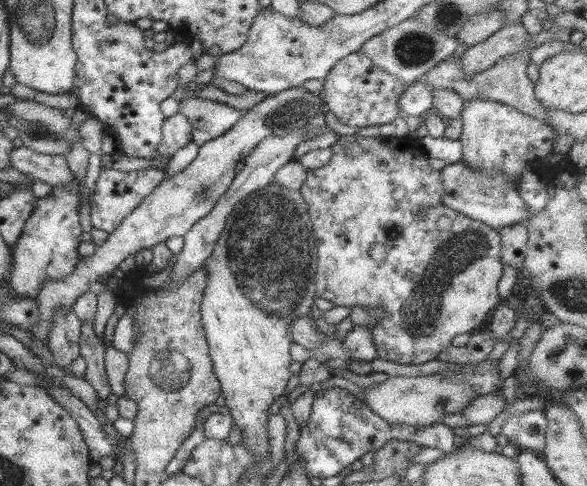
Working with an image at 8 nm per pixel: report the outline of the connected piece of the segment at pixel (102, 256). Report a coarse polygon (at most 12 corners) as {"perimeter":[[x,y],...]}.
{"perimeter":[[302,87],[267,96],[124,218],[70,275],[42,282],[30,331],[144,248],[184,237],[272,135],[325,107]]}

